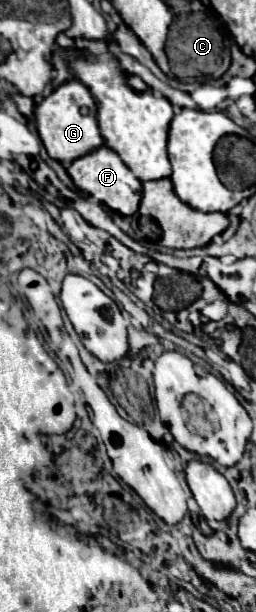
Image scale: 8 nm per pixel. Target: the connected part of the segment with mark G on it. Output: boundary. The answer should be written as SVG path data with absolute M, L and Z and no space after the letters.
M72 79L64 85L60 85L50 97L46 97L36 107L38 133L52 159L66 165L66 163L104 145L104 137L102 137L102 133L98 129L98 121L96 121L96 109L98 109L98 103L94 99L94 95L78 79Z

